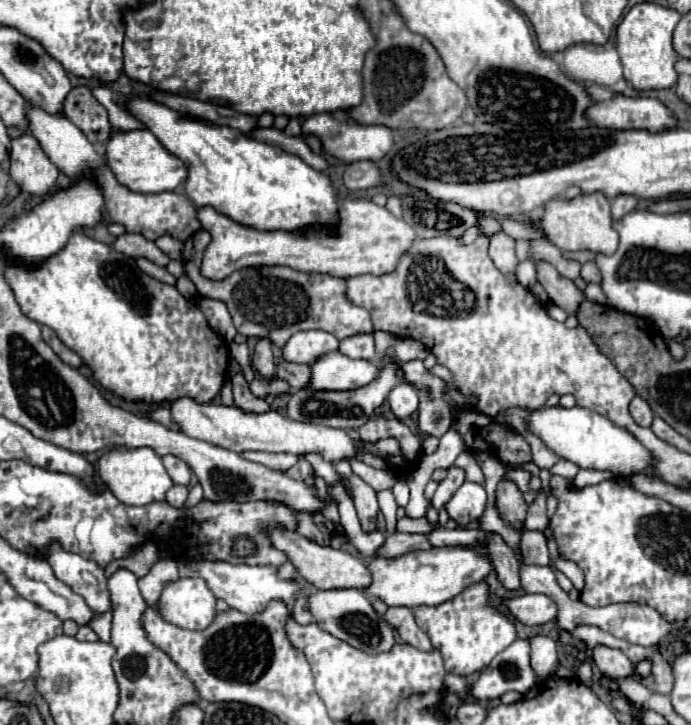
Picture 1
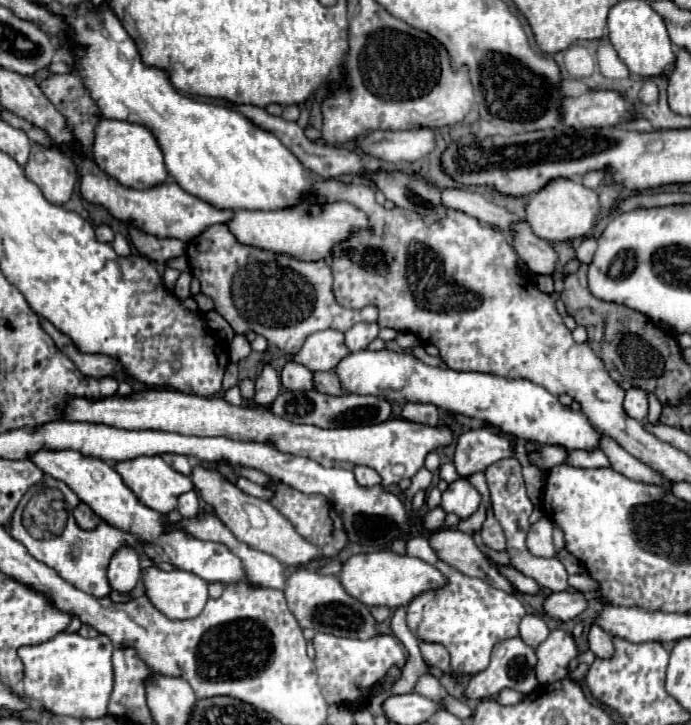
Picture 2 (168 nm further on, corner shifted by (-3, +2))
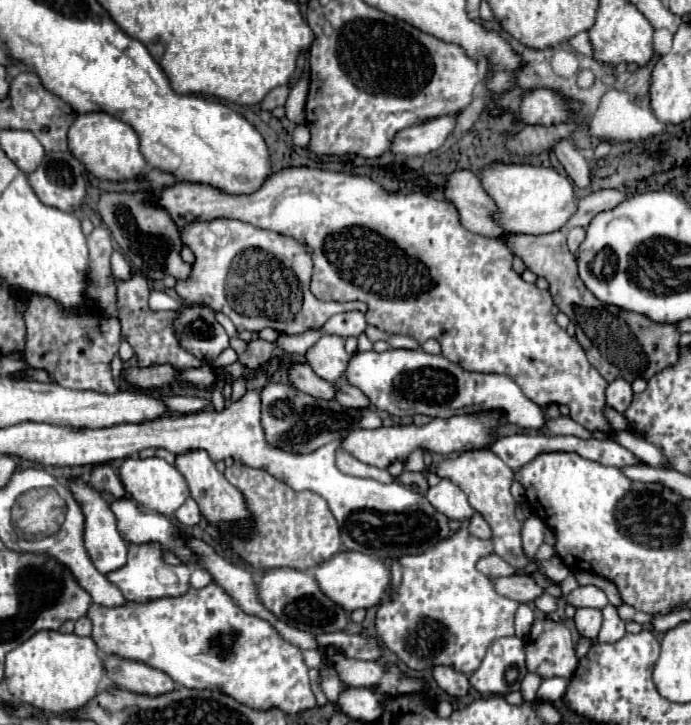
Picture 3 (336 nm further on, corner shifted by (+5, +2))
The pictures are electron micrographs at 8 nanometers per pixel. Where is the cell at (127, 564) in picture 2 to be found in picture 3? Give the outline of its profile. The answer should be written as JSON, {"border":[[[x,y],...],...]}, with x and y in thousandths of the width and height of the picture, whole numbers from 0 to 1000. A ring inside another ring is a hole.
{"border":[[[106,661],[100,666],[100,674],[109,683],[109,688],[117,697],[120,710],[123,710],[123,754],[126,754],[126,763],[129,763],[137,785],[143,790],[149,790],[149,793],[175,785],[184,777],[184,749],[169,735],[166,713],[164,713],[164,708],[158,702],[155,688],[143,677],[137,677],[129,666],[123,666],[117,661]]]}

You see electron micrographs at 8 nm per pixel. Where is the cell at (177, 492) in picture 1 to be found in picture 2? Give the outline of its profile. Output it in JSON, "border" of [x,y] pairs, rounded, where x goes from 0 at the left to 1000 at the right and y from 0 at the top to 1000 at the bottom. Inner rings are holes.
{"border":[[[274,677],[274,680],[262,683],[259,697],[256,697],[256,705],[259,705],[268,716],[285,713],[285,710],[288,710],[288,688],[285,688],[285,680],[282,680],[282,677]]]}

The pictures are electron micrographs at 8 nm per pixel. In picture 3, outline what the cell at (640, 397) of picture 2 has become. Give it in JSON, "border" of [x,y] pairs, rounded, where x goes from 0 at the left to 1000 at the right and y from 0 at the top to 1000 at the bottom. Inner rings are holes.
{"border":[[[893,523],[887,528],[881,528],[878,534],[878,559],[896,570],[904,570],[910,556],[916,553],[916,537],[913,528],[907,528],[904,523]]]}

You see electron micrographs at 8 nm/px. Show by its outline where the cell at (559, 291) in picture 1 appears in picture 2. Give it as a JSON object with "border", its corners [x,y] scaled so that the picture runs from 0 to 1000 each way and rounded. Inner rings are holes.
{"border":[[[751,305],[742,310],[742,341],[771,377],[789,377],[800,379],[806,349],[800,346],[795,332],[786,332],[771,324],[763,305]]]}

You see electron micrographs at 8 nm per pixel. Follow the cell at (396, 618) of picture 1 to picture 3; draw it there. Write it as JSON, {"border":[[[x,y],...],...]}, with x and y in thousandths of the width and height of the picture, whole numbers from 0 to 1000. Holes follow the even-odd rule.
{"border":[[[638,917],[627,920],[624,928],[627,928],[632,945],[635,945],[641,953],[647,953],[650,959],[656,959],[656,961],[670,961],[670,959],[676,959],[676,953],[679,953],[679,939],[676,939],[676,934],[673,934],[670,928],[658,926],[658,923],[653,923],[653,920],[638,920]]]}

